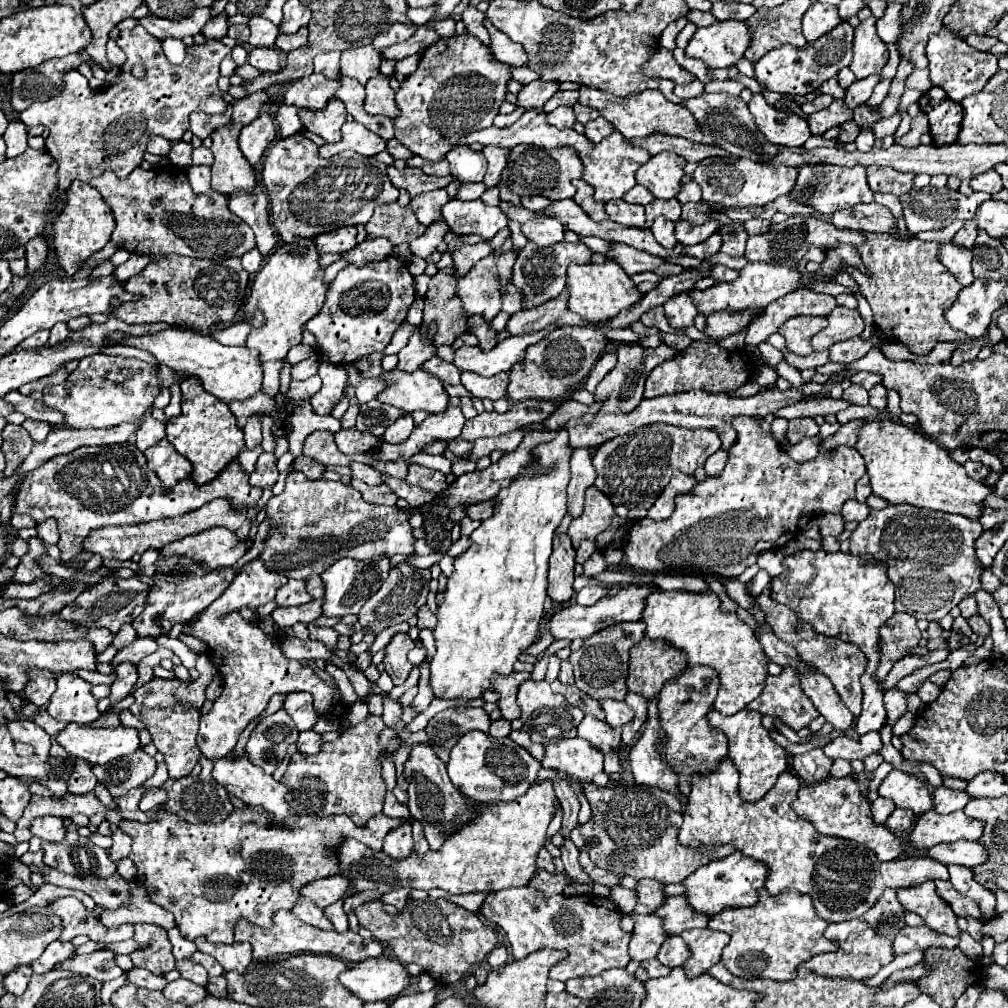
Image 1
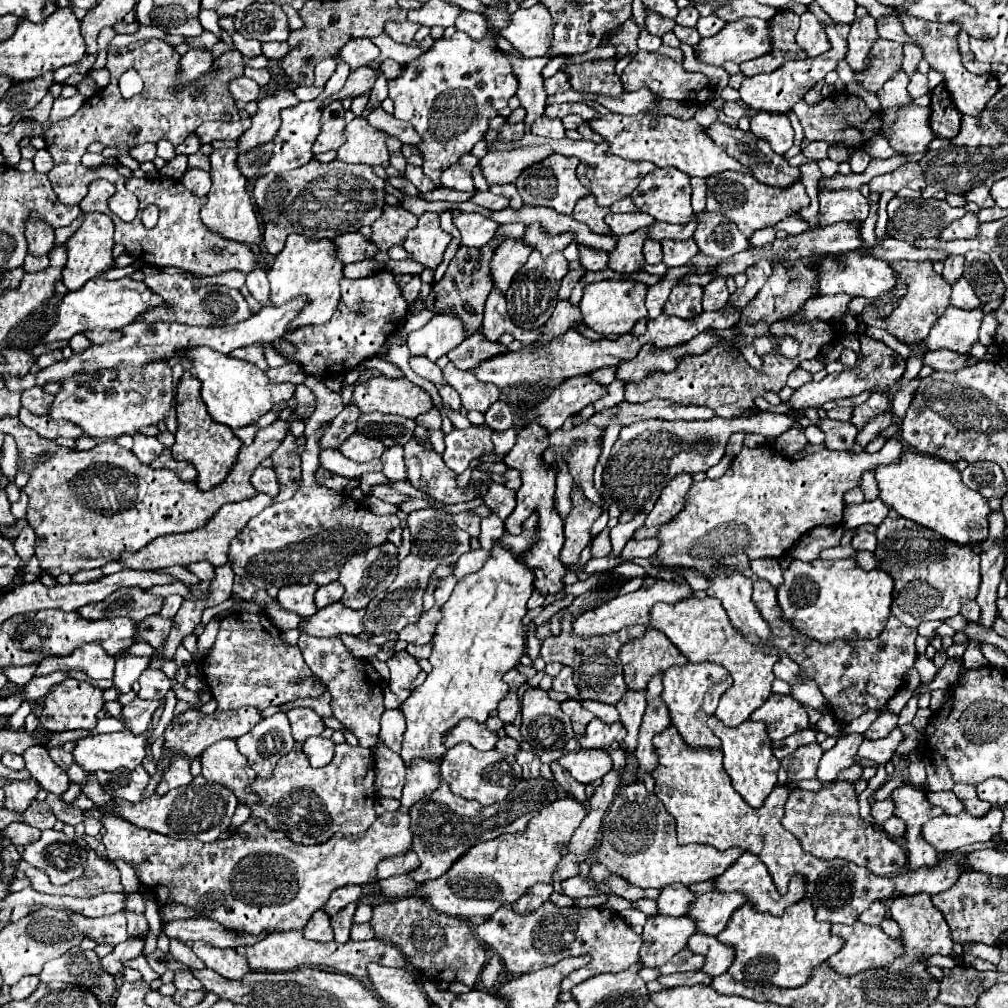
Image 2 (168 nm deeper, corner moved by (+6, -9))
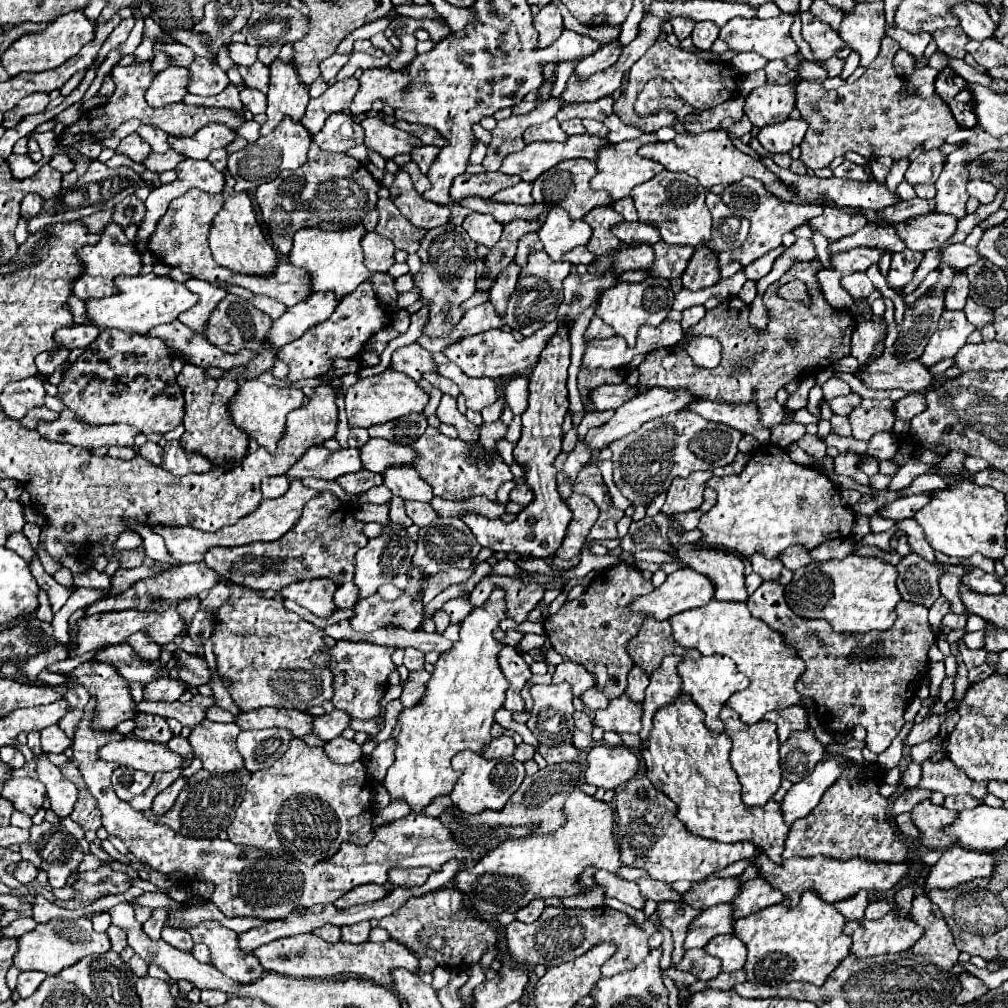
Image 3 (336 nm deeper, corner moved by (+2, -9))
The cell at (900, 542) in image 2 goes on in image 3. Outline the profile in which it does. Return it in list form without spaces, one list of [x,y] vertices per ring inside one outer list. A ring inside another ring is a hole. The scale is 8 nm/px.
[[[973,569],[971,573],[967,573],[963,577],[963,583],[977,593],[993,593],[995,595],[995,593],[1003,593],[1003,589],[1005,589],[1005,585],[999,581],[997,575],[985,573],[981,569]]]

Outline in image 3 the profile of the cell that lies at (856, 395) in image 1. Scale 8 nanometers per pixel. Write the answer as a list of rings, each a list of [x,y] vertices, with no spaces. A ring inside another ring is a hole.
[[[833,415],[831,417],[831,431],[835,433],[835,435],[841,435],[841,437],[849,437],[851,435],[851,431],[849,431],[849,419],[847,417],[843,417],[843,415]]]

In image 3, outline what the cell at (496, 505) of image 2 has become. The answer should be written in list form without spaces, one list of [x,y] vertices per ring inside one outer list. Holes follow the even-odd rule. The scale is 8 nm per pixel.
[[[519,483],[519,485],[511,491],[511,501],[519,503],[519,505],[523,505],[523,507],[527,507],[533,499],[535,499],[535,493],[533,493],[525,483]]]

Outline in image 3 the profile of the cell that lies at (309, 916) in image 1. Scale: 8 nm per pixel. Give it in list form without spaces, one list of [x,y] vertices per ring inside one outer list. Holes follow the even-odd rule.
[[[323,925],[321,929],[315,929],[313,935],[325,939],[327,943],[337,943],[341,939],[341,929],[335,927],[335,925]]]

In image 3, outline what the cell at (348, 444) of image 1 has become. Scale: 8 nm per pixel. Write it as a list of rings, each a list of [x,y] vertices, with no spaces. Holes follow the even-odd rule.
[[[369,439],[361,447],[361,463],[367,471],[383,475],[389,467],[415,465],[417,451],[411,445],[397,445],[385,439]]]

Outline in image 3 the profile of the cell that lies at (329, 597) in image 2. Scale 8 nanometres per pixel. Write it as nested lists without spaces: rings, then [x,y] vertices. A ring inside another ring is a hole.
[[[353,581],[339,585],[339,589],[335,591],[335,603],[339,609],[353,609],[357,601],[359,601],[359,587]]]

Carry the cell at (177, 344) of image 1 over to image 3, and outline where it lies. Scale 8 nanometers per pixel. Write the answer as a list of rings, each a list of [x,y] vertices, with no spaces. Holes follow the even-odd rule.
[[[243,381],[239,387],[239,393],[235,395],[233,403],[229,405],[229,411],[233,415],[233,421],[237,427],[245,429],[251,439],[255,439],[261,447],[265,447],[269,453],[275,451],[279,439],[285,433],[285,419],[293,409],[299,409],[303,405],[303,393],[301,389],[277,389],[269,387],[261,381]]]

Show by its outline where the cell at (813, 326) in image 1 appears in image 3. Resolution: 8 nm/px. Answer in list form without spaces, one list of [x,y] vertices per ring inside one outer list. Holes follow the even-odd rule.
[[[813,259],[813,261],[801,261],[795,263],[779,281],[775,281],[773,285],[767,287],[765,291],[765,305],[771,311],[771,321],[763,331],[757,331],[749,325],[749,311],[750,305],[741,301],[741,299],[731,299],[731,301],[723,301],[719,303],[715,309],[707,310],[705,317],[693,326],[688,334],[698,336],[711,336],[721,341],[722,358],[721,365],[715,369],[701,369],[697,365],[693,365],[693,361],[685,351],[671,351],[671,349],[657,349],[653,353],[647,355],[645,363],[639,367],[639,387],[669,387],[669,389],[677,389],[677,387],[685,387],[687,391],[693,391],[693,395],[701,395],[701,399],[711,399],[711,401],[719,401],[719,403],[743,403],[743,401],[755,401],[759,405],[761,411],[761,425],[763,427],[773,427],[779,425],[785,417],[785,409],[777,403],[775,393],[789,381],[805,377],[805,375],[813,375],[819,369],[825,369],[833,363],[837,363],[839,359],[849,355],[849,341],[851,341],[851,333],[855,329],[855,319],[849,311],[837,311],[833,307],[829,307],[829,303],[825,301],[823,293],[821,293],[821,285],[817,281],[817,273],[821,271],[821,261]],[[793,277],[803,279],[809,287],[809,295],[813,299],[811,307],[793,303],[793,301],[785,301],[777,295],[777,289],[791,281]],[[703,329],[703,333],[701,333]],[[789,339],[795,341],[795,345],[789,343]]]

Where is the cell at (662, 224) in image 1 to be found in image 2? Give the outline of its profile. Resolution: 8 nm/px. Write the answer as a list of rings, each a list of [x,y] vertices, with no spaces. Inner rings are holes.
[[[647,239],[645,241],[645,247],[643,247],[643,251],[645,251],[645,261],[647,263],[659,263],[661,259],[663,259],[663,249],[661,249],[661,243],[659,241],[655,241],[655,239]]]

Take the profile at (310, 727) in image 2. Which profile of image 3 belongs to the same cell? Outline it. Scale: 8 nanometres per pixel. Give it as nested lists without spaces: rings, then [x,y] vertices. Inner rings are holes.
[[[333,709],[331,713],[327,715],[321,715],[321,717],[315,717],[313,721],[313,733],[325,741],[329,739],[335,739],[339,737],[347,725],[351,723],[351,717],[345,713],[345,711],[339,711],[339,709]]]

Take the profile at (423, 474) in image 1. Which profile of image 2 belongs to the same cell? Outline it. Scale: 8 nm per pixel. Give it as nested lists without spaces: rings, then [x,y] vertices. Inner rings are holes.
[[[415,437],[409,443],[405,443],[403,449],[405,449],[407,479],[419,491],[425,491],[429,497],[439,499],[441,503],[471,501],[477,495],[475,491],[477,481],[469,491],[457,489],[455,485],[457,475],[451,473],[451,469],[443,463],[441,455],[437,455],[435,451],[425,451]]]

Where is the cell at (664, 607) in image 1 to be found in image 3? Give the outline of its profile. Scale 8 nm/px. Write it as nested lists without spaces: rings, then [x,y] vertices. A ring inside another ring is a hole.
[[[713,599],[703,607],[673,615],[669,621],[677,643],[683,647],[695,647],[701,655],[727,655],[735,661],[737,669],[751,679],[745,691],[731,695],[727,701],[727,705],[739,713],[743,723],[757,723],[765,713],[797,705],[801,701],[795,683],[805,673],[805,663],[799,659],[797,651],[785,643],[781,633],[751,615],[747,603]]]

